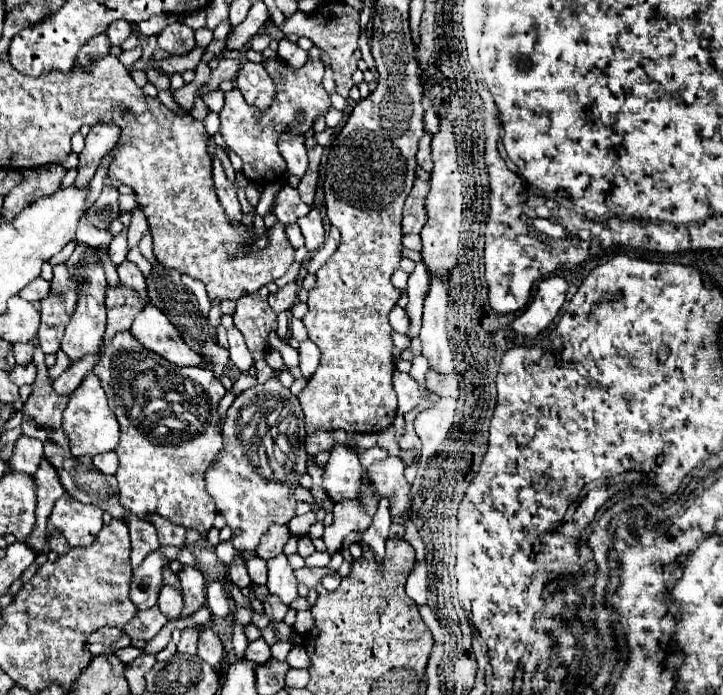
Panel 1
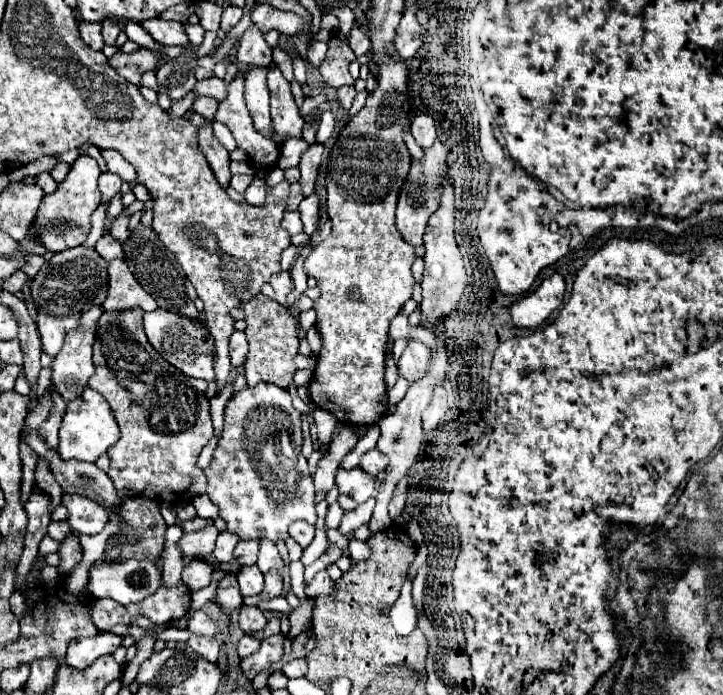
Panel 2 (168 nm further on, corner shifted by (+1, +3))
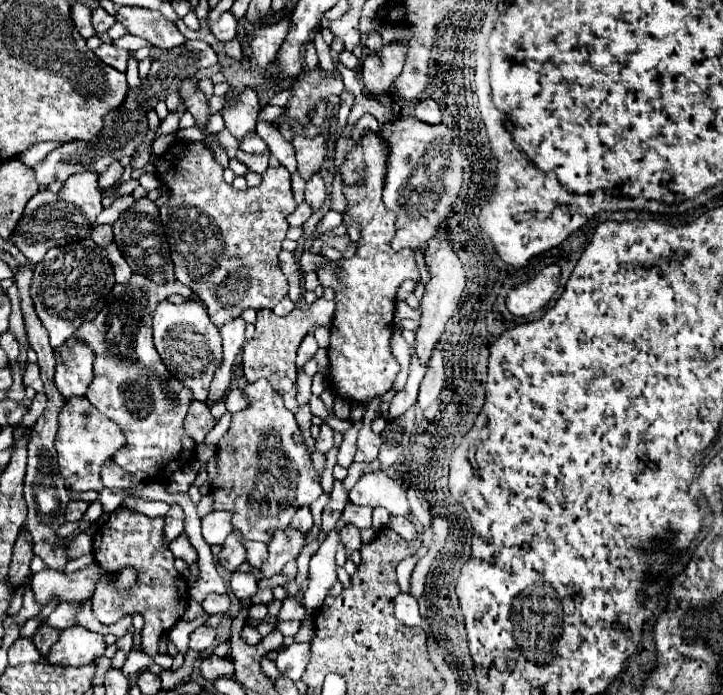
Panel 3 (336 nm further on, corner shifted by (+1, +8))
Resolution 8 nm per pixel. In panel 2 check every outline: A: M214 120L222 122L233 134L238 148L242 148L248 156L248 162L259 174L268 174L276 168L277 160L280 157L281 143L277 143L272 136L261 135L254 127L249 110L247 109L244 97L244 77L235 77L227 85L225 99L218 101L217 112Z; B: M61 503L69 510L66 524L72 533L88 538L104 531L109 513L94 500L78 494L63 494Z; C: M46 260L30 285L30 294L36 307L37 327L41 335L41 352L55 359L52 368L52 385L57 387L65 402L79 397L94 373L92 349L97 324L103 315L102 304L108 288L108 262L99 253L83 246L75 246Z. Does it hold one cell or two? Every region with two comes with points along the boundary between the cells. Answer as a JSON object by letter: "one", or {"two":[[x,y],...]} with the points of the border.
{"A":"one","B":"one","C":{"two":[[101,305],[91,306],[80,316],[76,326],[66,333],[60,349],[53,356]]}}

